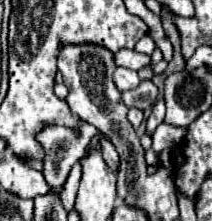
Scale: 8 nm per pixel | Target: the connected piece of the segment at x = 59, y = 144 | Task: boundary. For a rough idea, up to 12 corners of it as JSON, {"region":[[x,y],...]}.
{"region":[[80,123],[80,137],[66,127],[38,133],[44,177],[62,189],[84,155],[96,127]]}

